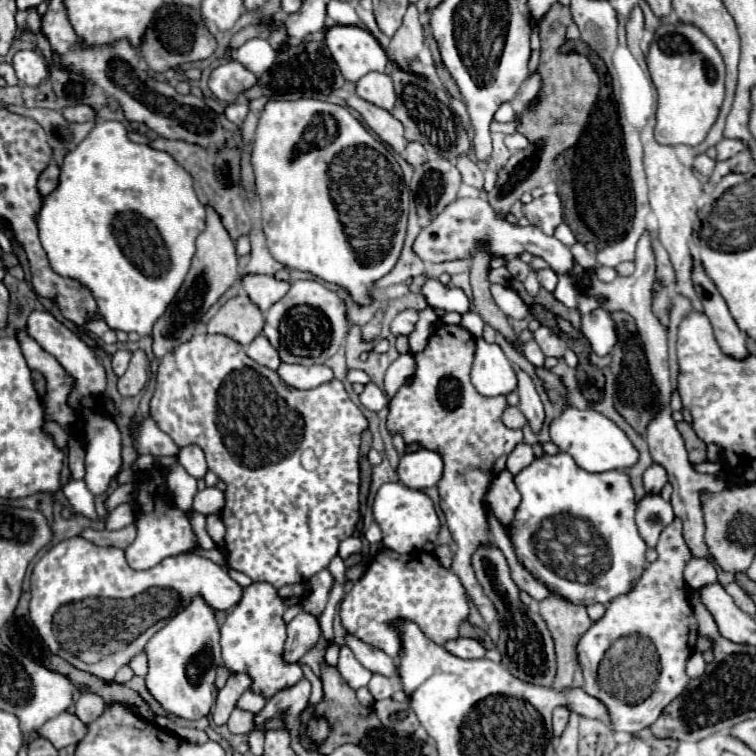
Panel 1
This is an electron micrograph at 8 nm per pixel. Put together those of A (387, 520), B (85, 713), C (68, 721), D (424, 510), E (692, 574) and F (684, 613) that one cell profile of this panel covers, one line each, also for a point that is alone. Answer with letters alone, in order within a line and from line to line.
A D
B
C
E
F

